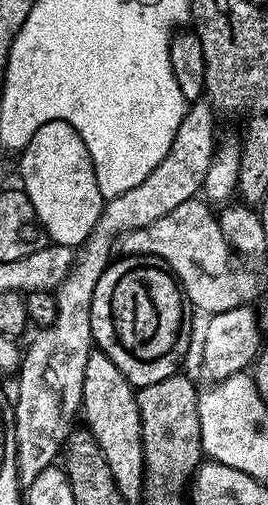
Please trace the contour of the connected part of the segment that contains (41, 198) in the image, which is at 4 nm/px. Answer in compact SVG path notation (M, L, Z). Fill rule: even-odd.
M51 120L31 136L24 150L20 151L20 189L31 200L35 216L43 224L50 243L70 248L80 248L93 235L106 199L101 198L97 183L98 171L89 160L89 153L75 128L63 120Z

